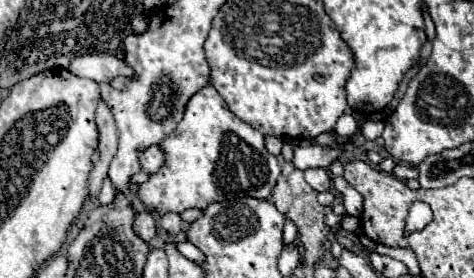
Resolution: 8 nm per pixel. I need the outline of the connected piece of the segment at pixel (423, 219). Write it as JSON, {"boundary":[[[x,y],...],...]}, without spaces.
{"boundary":[[[415,202],[409,210],[409,220],[407,220],[407,232],[421,230],[431,222],[431,208],[423,202]]]}

